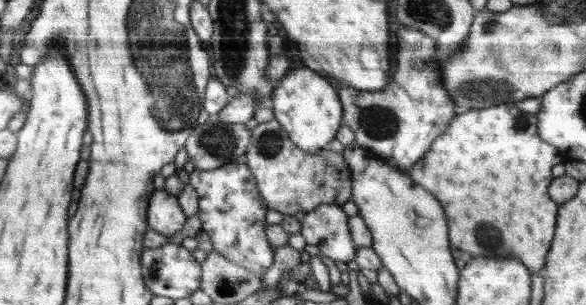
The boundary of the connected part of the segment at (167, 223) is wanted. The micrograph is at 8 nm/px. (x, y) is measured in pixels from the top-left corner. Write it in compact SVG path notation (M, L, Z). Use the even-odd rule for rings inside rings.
M164 188L153 191L149 199L148 228L166 237L179 232L185 224L187 216L179 206L178 197L171 195Z

